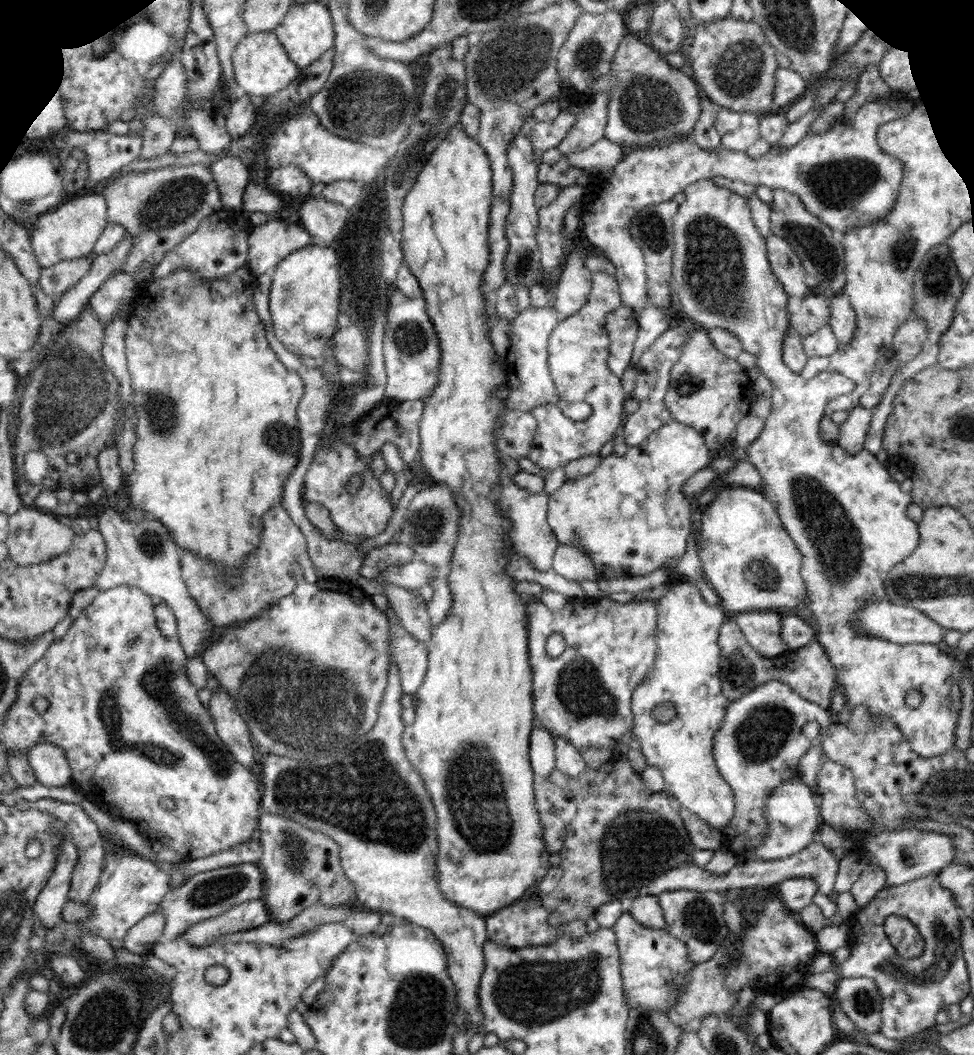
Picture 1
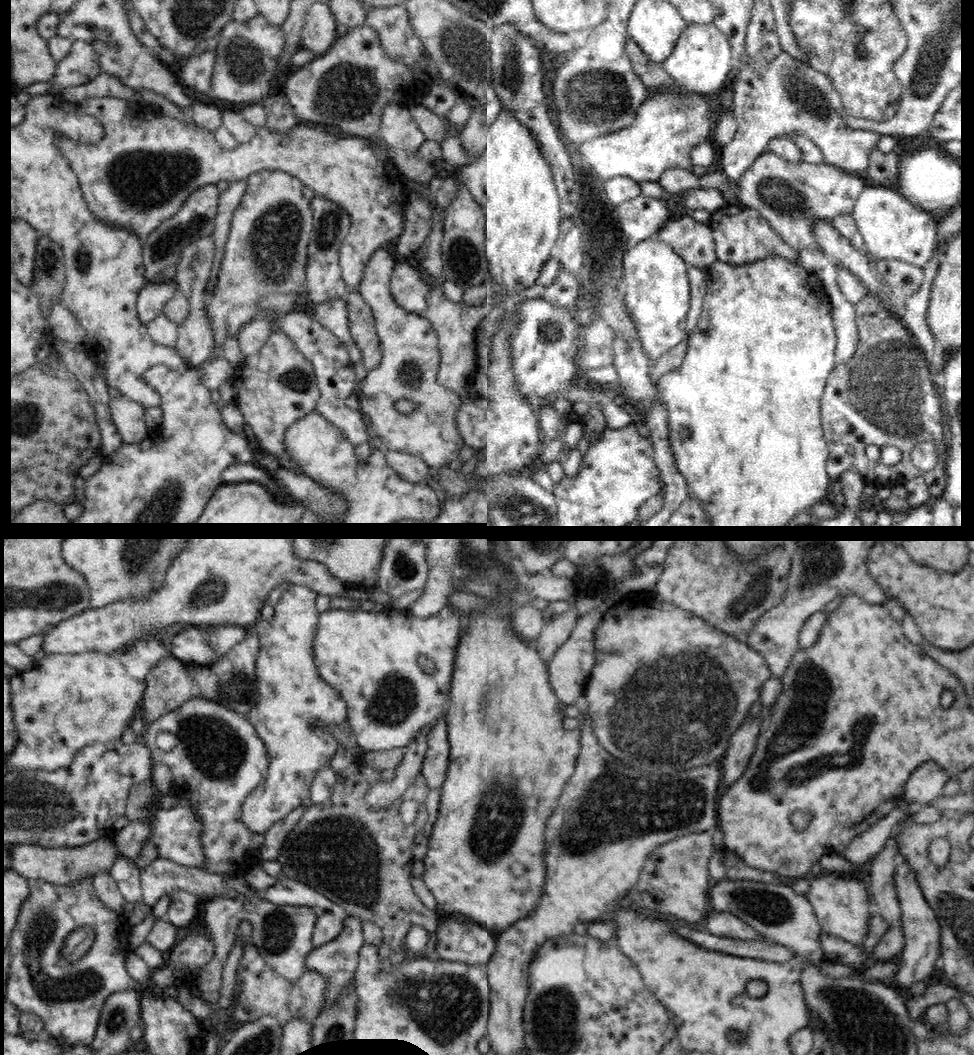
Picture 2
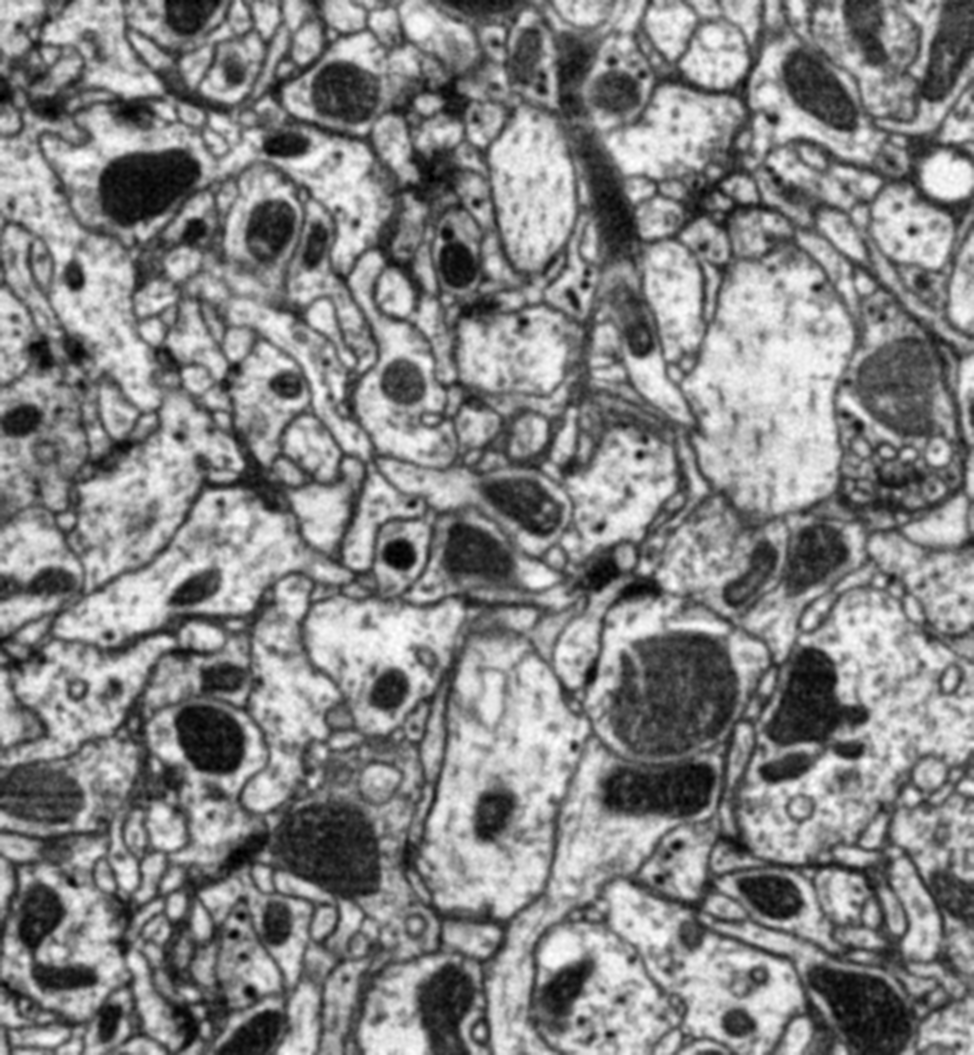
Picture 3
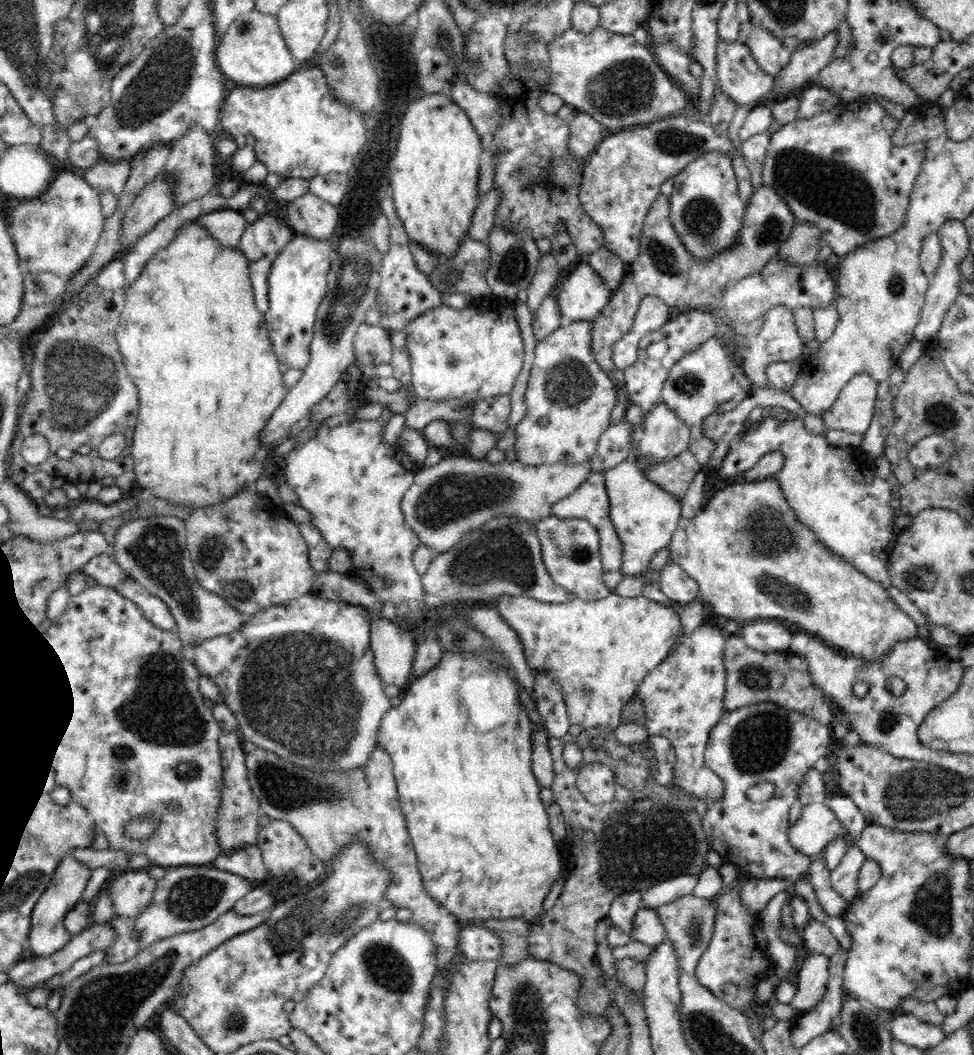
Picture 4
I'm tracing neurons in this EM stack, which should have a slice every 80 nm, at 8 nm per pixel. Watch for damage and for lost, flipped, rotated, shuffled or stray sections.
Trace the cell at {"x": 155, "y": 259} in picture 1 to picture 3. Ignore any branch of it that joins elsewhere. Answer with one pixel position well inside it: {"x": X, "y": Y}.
{"x": 786, "y": 184}

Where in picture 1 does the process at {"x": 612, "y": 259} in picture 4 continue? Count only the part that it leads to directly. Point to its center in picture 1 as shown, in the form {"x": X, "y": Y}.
{"x": 577, "y": 359}

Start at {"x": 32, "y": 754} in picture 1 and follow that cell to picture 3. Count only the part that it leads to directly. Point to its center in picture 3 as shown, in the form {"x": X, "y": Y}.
{"x": 931, "y": 773}

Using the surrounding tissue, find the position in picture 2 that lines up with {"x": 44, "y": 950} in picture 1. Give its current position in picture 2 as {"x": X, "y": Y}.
{"x": 929, "y": 963}

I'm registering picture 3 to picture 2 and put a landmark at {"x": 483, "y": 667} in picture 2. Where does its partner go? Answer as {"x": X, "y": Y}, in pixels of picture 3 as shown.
{"x": 480, "y": 656}

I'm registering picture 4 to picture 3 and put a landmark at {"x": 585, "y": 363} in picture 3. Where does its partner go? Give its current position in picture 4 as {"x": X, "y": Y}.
{"x": 388, "y": 363}

